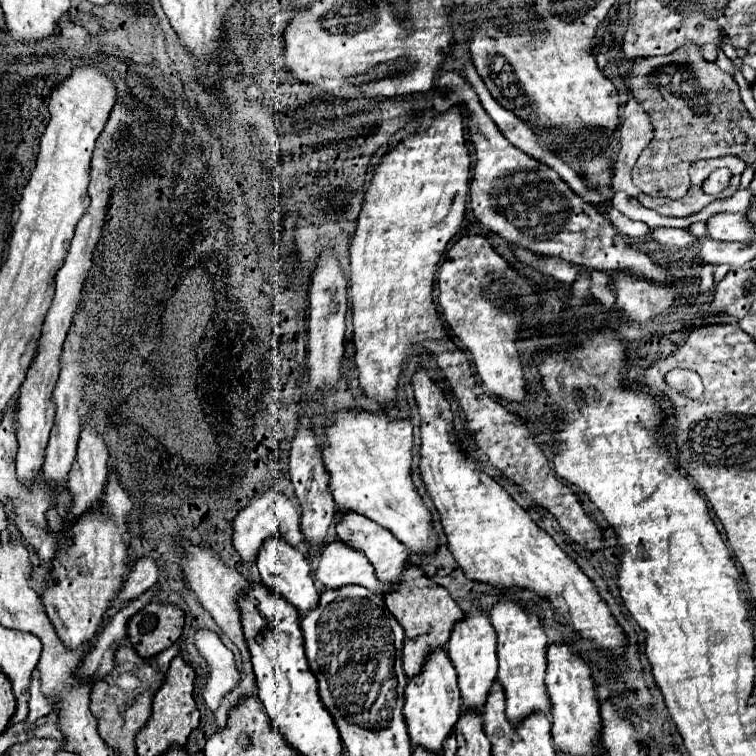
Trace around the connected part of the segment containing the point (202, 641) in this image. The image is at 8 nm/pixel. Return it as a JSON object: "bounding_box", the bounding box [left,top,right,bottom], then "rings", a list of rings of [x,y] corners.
{"bounding_box":[195,627,241,711],"rings":[[[199,627],[195,633],[195,647],[209,667],[203,701],[211,711],[215,711],[219,707],[221,697],[239,683],[241,675],[235,669],[233,653],[223,645],[217,633],[205,627]]]}

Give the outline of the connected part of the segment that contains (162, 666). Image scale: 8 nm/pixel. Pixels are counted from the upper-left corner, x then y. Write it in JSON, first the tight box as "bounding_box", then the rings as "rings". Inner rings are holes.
{"bounding_box":[155,643,179,671],"rings":[[[175,643],[173,647],[169,647],[169,649],[165,649],[163,653],[159,653],[157,657],[155,657],[155,661],[157,661],[157,667],[159,667],[159,671],[167,671],[169,669],[169,661],[175,657],[179,653],[179,645]]]}

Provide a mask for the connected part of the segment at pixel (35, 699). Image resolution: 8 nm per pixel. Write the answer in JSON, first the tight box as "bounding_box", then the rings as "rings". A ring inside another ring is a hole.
{"bounding_box":[25,671,53,723],"rings":[[[37,671],[33,673],[31,677],[31,687],[29,687],[29,693],[31,693],[31,699],[29,699],[29,713],[27,713],[27,719],[25,723],[35,723],[39,717],[45,717],[53,705],[47,701],[47,697],[41,693],[41,681],[37,677]]]}

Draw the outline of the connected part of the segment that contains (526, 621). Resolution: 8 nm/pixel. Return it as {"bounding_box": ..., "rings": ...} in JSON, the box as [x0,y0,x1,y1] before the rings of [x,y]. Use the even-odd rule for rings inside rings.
{"bounding_box":[489,599,551,725],"rings":[[[499,599],[489,611],[489,619],[497,631],[497,657],[499,675],[497,681],[505,687],[507,717],[513,725],[519,725],[533,711],[551,711],[551,701],[545,689],[545,669],[547,669],[547,635],[539,621],[539,615],[525,611],[517,601]]]}

